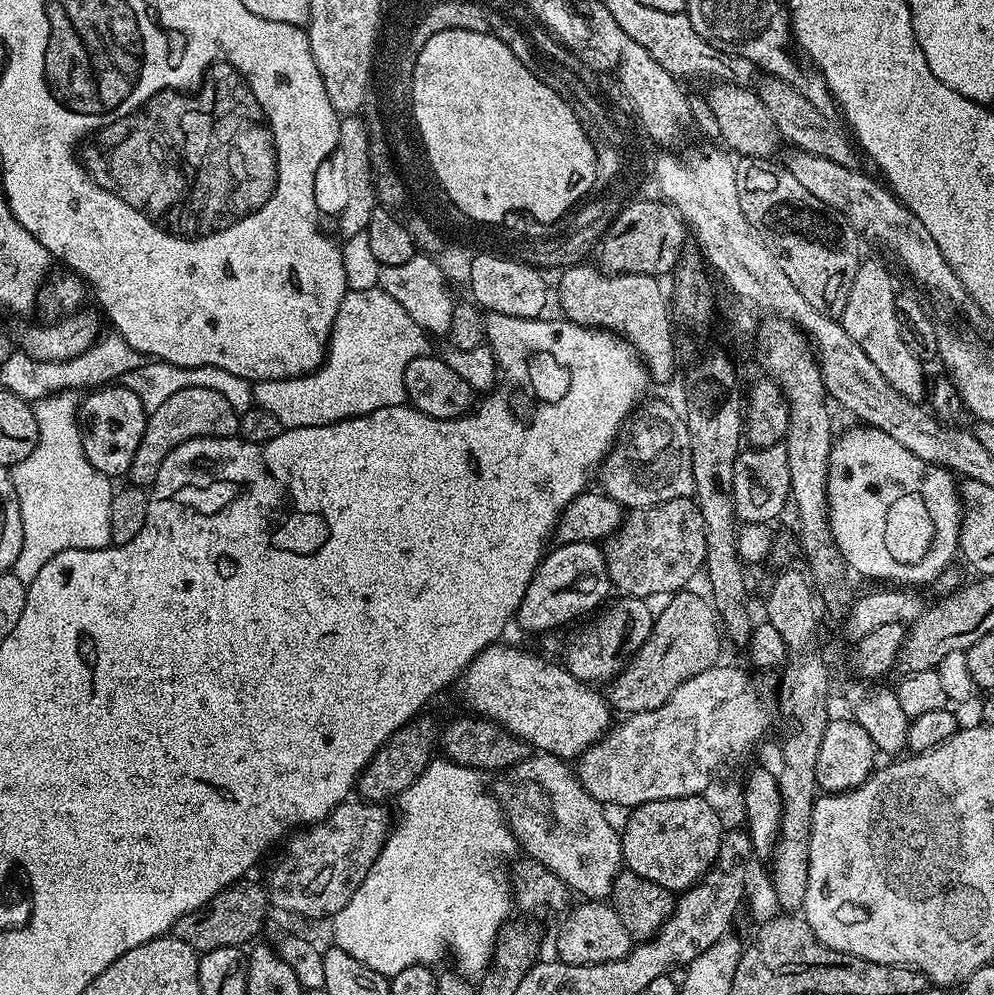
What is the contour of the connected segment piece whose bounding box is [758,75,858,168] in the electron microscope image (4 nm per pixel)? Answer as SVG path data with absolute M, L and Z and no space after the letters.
M765 75L762 80L764 81L761 82L760 88L758 87L760 101L766 106L766 110L770 110L770 118L774 118L774 126L785 141L790 140L792 146L801 152L821 156L830 162L838 162L838 166L857 167L858 152L849 133L839 123L836 125L827 111L818 109L798 89L784 80L770 75Z

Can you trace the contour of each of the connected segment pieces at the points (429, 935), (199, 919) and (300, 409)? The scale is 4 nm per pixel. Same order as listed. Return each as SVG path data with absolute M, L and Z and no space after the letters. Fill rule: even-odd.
M447 758L433 759L432 763L426 766L426 770L422 770L420 777L399 796L400 821L397 824L395 821L394 827L389 831L388 839L385 840L378 858L370 866L366 878L358 886L356 893L348 898L348 904L342 906L342 910L338 910L336 916L331 917L330 925L332 924L332 936L336 939L333 940L335 947L346 950L346 954L350 954L350 958L358 958L358 962L378 970L378 974L389 978L397 976L402 970L406 970L406 966L414 966L415 964L435 965L435 960L442 959L447 948L452 951L457 966L461 968L457 969L465 977L473 978L472 976L474 976L476 978L487 972L488 965L492 963L492 954L496 951L496 937L499 936L500 929L511 917L508 915L514 912L510 876L506 868L503 868L503 864L504 860L509 859L508 861L511 861L517 855L515 852L518 852L518 845L516 835L509 828L508 821L495 795L490 794L489 789L488 792L484 789L484 780L485 777L475 768L467 768Z
M248 883L232 884L218 893L209 904L204 904L198 910L178 918L174 934L182 942L189 944L197 954L218 950L222 946L238 948L247 945L247 940L255 941L255 936L264 924L264 915L267 914L268 908L270 912L270 896L263 883Z
M378 286L372 289L349 290L342 298L340 309L334 318L332 336L328 339L328 351L324 357L323 364L315 372L308 373L307 376L292 376L289 380L257 380L252 386L252 399L255 407L266 410L269 414L274 414L274 418L278 418L278 422L282 422L282 426L286 430L290 428L326 426L327 424L337 424L343 420L353 420L359 416L369 416L374 410L398 406L407 401L408 395L406 394L406 386L404 385L406 366L410 366L410 362L414 362L414 358L425 355L429 351L427 339L429 340L429 337L426 335L424 329L418 326L418 322L414 322L414 318L410 318L410 314L406 314L402 302L394 302L394 298L390 298L390 294L386 294Z

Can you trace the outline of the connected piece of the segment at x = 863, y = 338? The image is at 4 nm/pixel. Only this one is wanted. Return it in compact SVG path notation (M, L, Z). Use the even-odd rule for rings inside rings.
M865 259L861 263L858 274L854 274L854 286L850 286L850 298L846 298L844 313L838 317L840 325L862 346L866 358L878 366L882 378L898 390L907 400L919 401L920 395L925 395L924 368L925 365L904 344L902 334L898 330L898 318L896 317L896 298L898 289L892 285L892 276L888 268L880 260Z

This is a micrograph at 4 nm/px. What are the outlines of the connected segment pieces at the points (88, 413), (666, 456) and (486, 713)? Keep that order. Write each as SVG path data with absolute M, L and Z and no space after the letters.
M100 386L87 394L89 396L85 400L83 397L78 404L82 450L94 470L109 478L123 477L130 462L134 462L134 454L146 430L148 413L144 410L143 400L134 394L134 390L123 386Z
M651 398L645 399L643 403L633 411L632 415L625 420L624 426L621 428L615 444L613 444L612 449L608 451L608 455L604 457L598 469L598 480L599 476L599 487L602 491L610 498L614 498L614 502L618 502L620 507L625 510L631 510L633 508L649 508L655 504L665 504L674 498L682 498L683 496L691 497L696 491L696 487L694 486L694 470L692 469L692 439L688 433L687 419L682 415L681 409L679 412L674 405L667 404L664 400L651 400Z
M497 642L484 648L470 662L458 681L460 696L469 704L473 713L486 720L495 720L506 730L510 730L520 740L525 740L533 749L551 752L565 762L572 762L595 744L610 727L608 712L610 705L603 695L595 692L593 685L576 680L568 669L559 663L547 664L540 656L532 652L523 652L520 648L511 648L505 642Z

